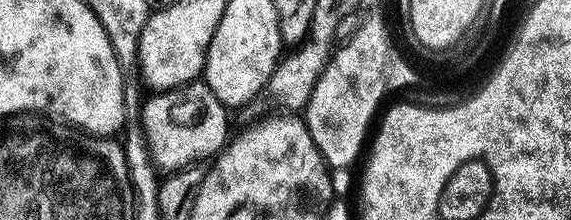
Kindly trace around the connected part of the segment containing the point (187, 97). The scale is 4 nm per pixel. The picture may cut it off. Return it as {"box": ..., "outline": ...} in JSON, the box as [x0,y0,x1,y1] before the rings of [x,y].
{"box":[141,80,228,172],"outline":[[[194,80],[184,82],[182,85],[173,86],[170,89],[160,89],[151,99],[144,101],[141,106],[141,125],[143,127],[143,139],[147,142],[147,151],[151,154],[152,163],[160,171],[174,172],[192,162],[203,160],[206,154],[214,155],[224,149],[228,141],[227,114],[228,107],[221,105],[217,96],[207,86],[206,81]]]}

